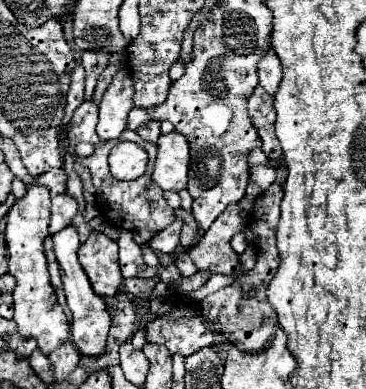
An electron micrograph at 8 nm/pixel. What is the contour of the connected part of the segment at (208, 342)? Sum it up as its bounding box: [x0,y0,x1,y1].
[146,299,218,357]

